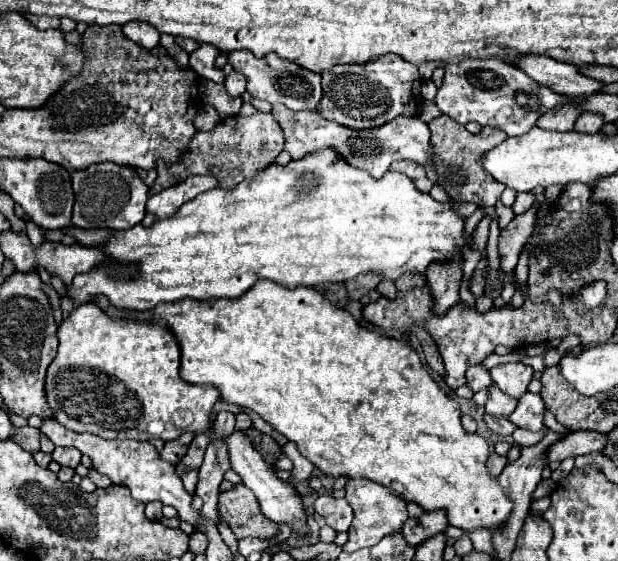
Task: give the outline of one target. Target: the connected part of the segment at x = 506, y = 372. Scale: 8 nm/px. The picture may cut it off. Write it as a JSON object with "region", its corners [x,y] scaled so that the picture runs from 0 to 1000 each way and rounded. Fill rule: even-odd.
{"region":[[[843,645],[811,649],[794,656],[794,674],[798,674],[798,684],[807,688],[820,706],[840,713],[853,699],[853,688],[862,674],[862,656]]]}

